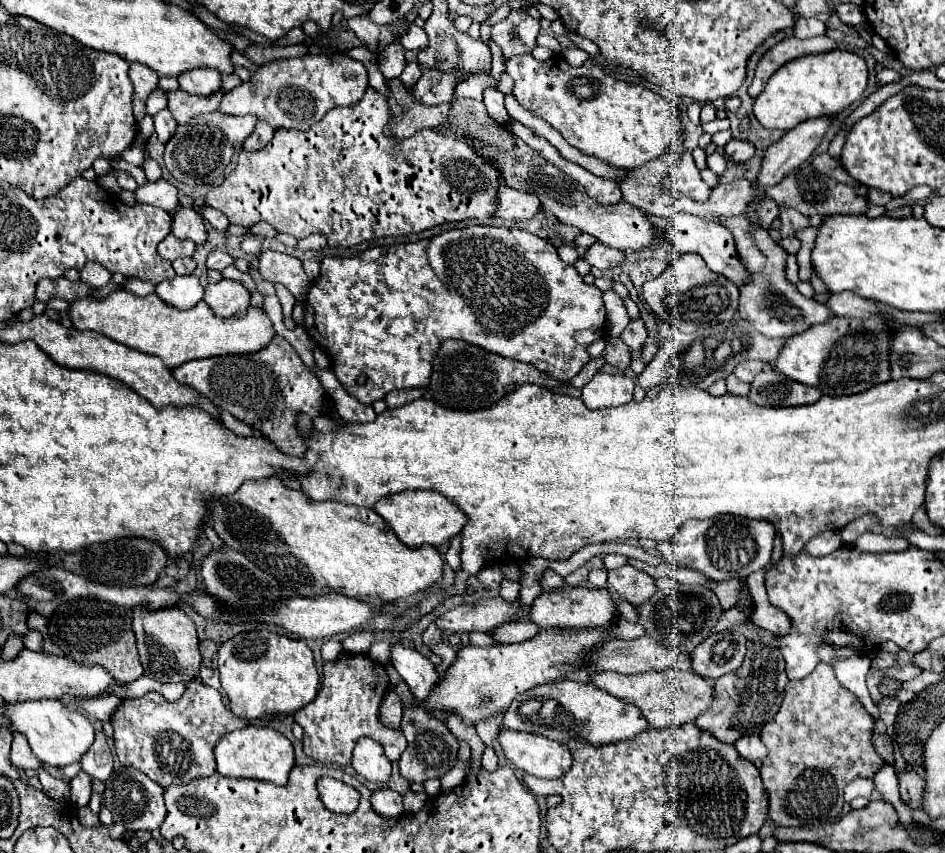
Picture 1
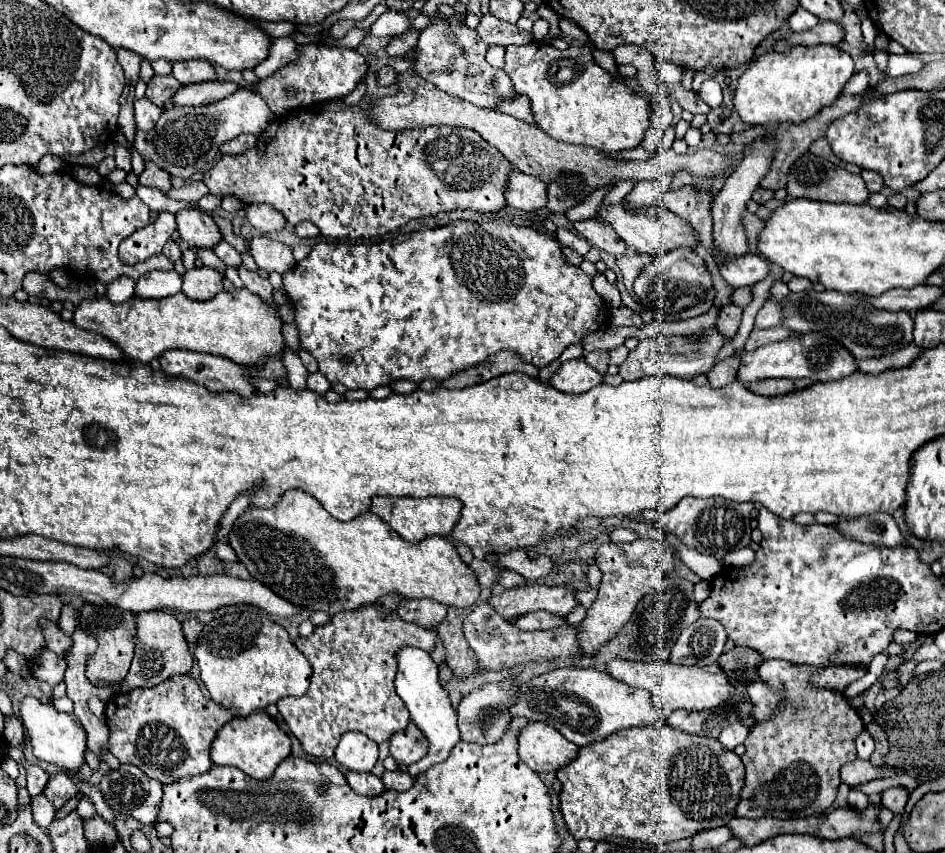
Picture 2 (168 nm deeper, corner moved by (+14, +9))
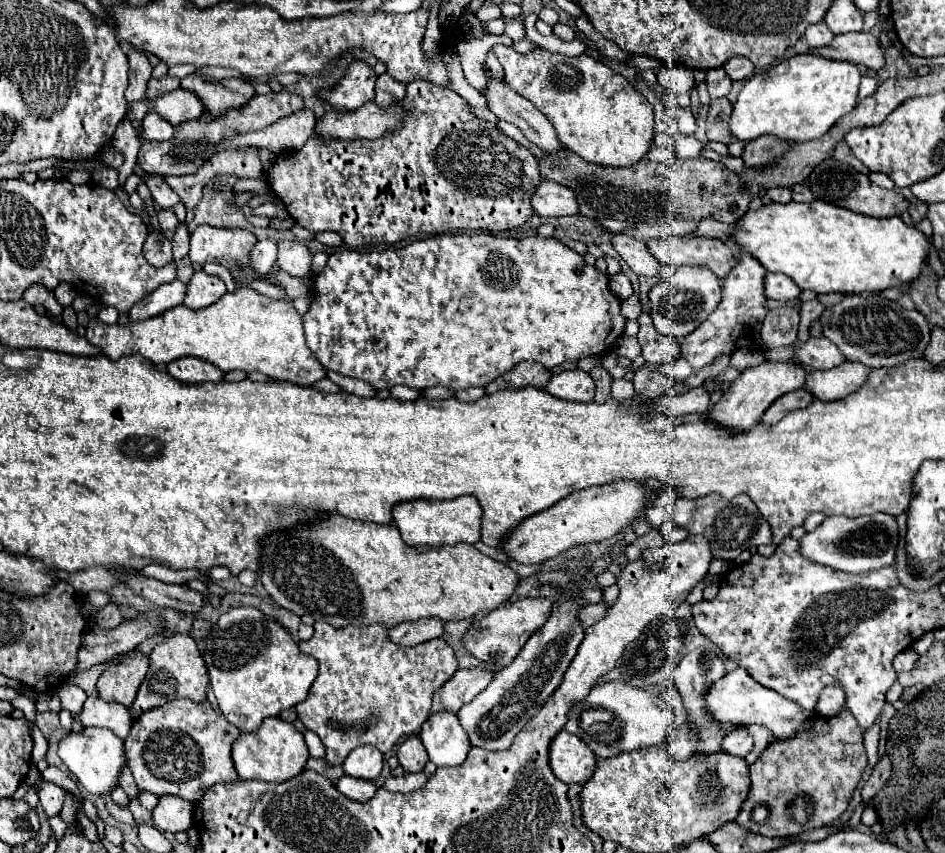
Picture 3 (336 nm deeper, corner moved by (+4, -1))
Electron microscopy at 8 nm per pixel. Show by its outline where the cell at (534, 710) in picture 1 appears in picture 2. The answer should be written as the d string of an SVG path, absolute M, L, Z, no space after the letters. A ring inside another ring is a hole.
M562 668L528 680L522 688L520 702L512 706L512 716L546 722L578 746L604 740L624 728L652 726L662 720L648 692L626 686L608 672L596 668Z

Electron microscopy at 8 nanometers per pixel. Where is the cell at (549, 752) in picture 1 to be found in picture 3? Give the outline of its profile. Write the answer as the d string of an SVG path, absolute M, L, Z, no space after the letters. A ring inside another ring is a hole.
M560 730L550 742L550 768L560 782L582 784L594 774L594 752L574 734Z

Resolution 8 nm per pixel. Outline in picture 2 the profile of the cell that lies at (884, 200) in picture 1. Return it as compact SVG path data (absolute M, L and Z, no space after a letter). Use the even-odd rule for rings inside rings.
M862 170L862 178L864 178L866 186L872 190L872 194L874 194L874 192L880 192L880 188L884 186L882 176L880 176L878 172L872 172L872 170Z

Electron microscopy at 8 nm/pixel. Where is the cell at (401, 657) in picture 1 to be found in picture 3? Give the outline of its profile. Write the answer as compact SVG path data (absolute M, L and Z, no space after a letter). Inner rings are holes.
M452 712L430 714L422 724L420 740L436 766L458 766L470 750L470 740Z

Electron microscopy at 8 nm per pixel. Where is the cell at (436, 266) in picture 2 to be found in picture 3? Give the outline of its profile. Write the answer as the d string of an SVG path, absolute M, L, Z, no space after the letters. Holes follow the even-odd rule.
M460 234L460 236L436 236L412 242L400 250L382 250L382 252L356 252L342 250L330 254L326 268L314 278L310 288L310 310L302 316L306 344L324 370L334 370L342 376L356 378L368 382L376 392L390 390L396 384L404 384L410 388L430 388L444 386L452 390L466 390L470 386L486 386L494 378L502 376L520 360L532 360L546 368L554 368L562 362L576 362L584 356L600 356L602 352L614 350L620 334L624 332L624 316L621 314L621 300L618 300L608 288L608 276L600 274L594 266L588 266L584 258L572 252L568 246L558 242L556 238L502 238L490 234Z

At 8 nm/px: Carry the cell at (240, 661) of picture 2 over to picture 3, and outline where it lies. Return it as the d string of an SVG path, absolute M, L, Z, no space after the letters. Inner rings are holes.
M232 608L220 616L206 638L204 662L220 712L240 732L256 732L264 718L294 708L318 678L318 662L300 652L286 628L256 608Z

